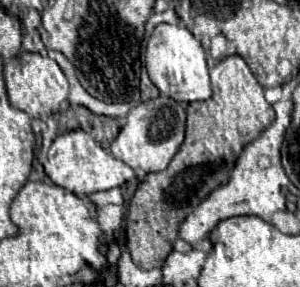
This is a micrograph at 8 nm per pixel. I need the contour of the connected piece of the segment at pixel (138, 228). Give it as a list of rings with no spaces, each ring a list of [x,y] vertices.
[[[232,55],[222,59],[210,71],[210,79],[212,97],[188,105],[186,139],[170,161],[168,169],[148,173],[128,203],[126,245],[134,265],[144,271],[164,265],[162,241],[172,243],[178,237],[180,223],[190,215],[190,209],[204,201],[218,185],[224,185],[230,179],[230,169],[236,165],[234,151],[240,153],[244,145],[258,139],[260,133],[274,121],[274,109],[264,99],[264,89],[242,57]]]

